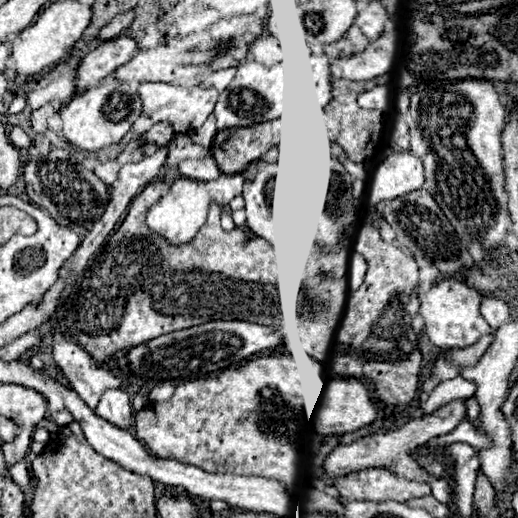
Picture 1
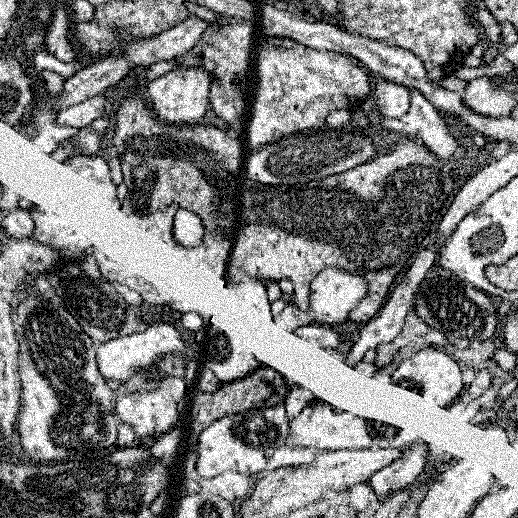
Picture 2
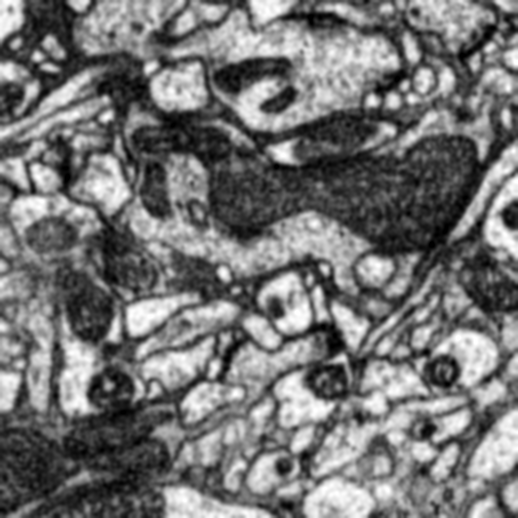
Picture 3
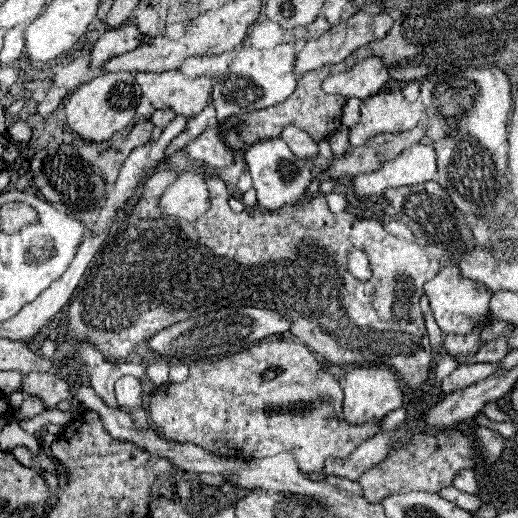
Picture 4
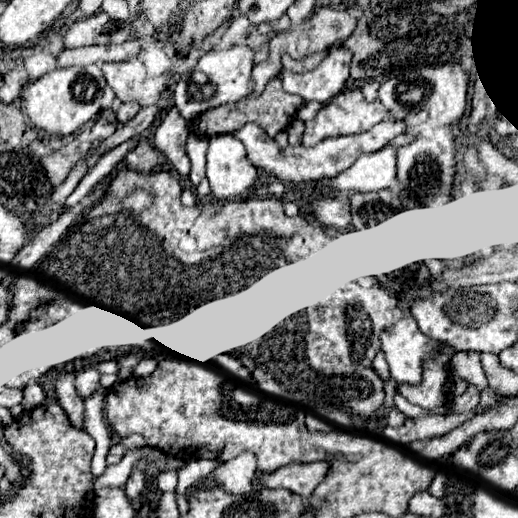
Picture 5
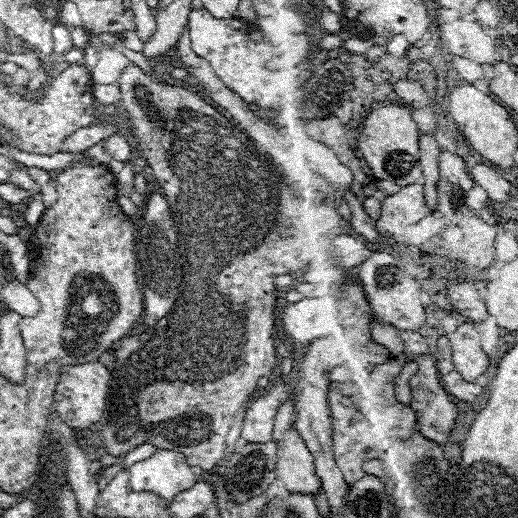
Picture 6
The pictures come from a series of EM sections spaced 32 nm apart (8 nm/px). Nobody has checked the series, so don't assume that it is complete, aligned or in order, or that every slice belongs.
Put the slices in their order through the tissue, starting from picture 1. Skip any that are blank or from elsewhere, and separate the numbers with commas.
1, 2, 4, 3, 5, 6

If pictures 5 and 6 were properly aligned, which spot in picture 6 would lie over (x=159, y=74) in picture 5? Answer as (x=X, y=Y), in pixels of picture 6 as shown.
(x=405, y=238)

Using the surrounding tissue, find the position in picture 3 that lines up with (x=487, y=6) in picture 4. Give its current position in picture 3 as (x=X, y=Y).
(x=83, y=478)

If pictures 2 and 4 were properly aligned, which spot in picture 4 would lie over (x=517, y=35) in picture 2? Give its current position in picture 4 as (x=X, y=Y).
(x=11, y=454)

